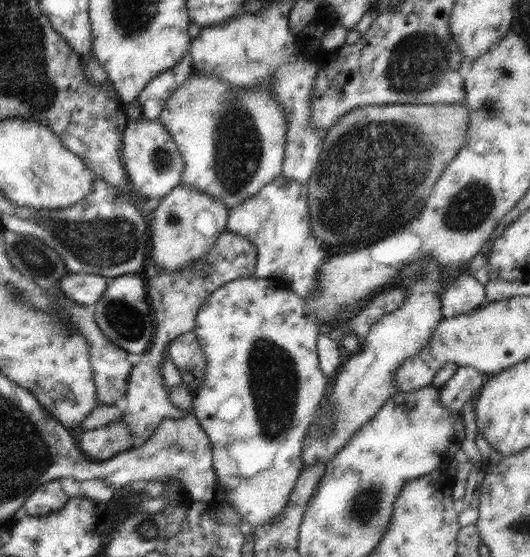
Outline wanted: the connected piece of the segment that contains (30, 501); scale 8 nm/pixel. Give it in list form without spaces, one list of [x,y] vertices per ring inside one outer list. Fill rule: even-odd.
[[[55,480],[38,486],[25,499],[24,506],[27,514],[31,516],[52,514],[61,510],[69,499],[59,480]]]

